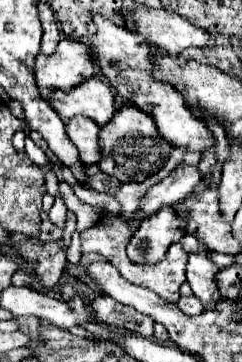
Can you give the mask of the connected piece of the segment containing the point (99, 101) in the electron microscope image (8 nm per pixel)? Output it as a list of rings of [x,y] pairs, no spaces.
[[[92,77],[70,91],[50,91],[48,103],[62,119],[84,115],[96,121],[100,127],[106,125],[118,109],[110,85],[98,77]]]

